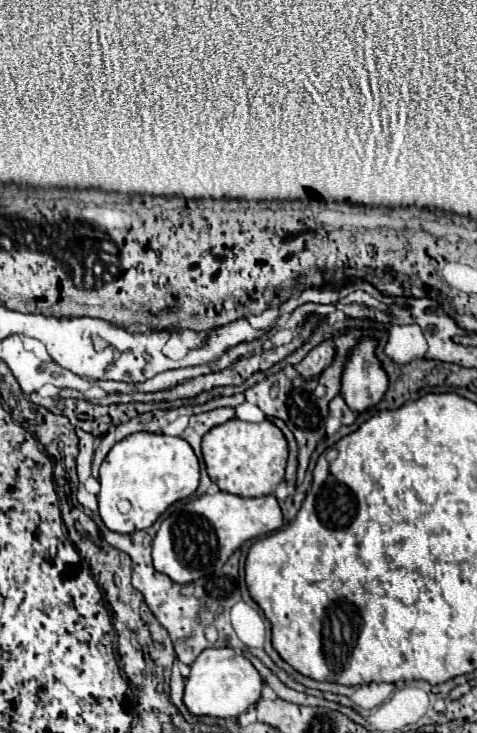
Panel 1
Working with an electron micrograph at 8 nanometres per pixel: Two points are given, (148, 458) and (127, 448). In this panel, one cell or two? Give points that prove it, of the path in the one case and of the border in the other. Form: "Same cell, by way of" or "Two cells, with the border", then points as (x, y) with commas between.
Same cell, by way of (140, 450)

